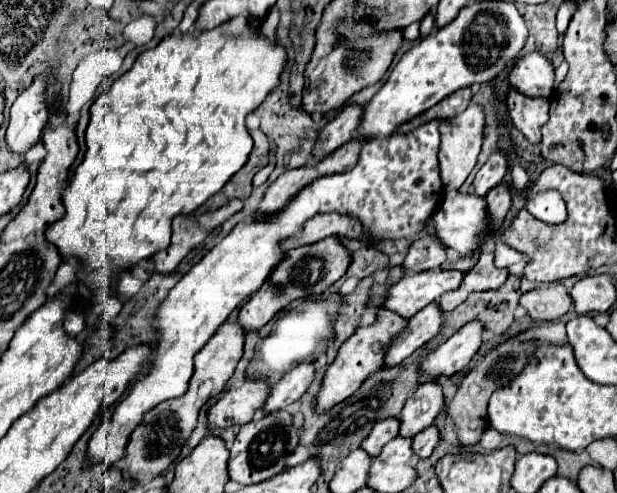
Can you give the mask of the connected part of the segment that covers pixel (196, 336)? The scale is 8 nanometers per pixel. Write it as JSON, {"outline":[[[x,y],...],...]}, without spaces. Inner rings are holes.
{"outline":[[[431,120],[427,124],[421,124],[409,134],[393,134],[389,138],[375,138],[367,142],[361,150],[359,162],[353,170],[341,172],[341,174],[327,174],[311,184],[303,186],[285,208],[279,212],[273,212],[269,216],[259,216],[249,222],[239,222],[217,246],[213,246],[201,262],[197,262],[181,280],[179,284],[169,292],[161,308],[157,310],[157,328],[159,328],[159,338],[157,338],[157,356],[153,360],[153,368],[149,376],[139,378],[135,386],[129,390],[123,402],[115,406],[115,412],[111,420],[105,420],[99,430],[93,434],[89,440],[89,460],[87,464],[93,462],[109,462],[115,464],[127,446],[127,438],[133,432],[133,428],[141,422],[143,412],[151,410],[155,404],[163,400],[171,400],[177,396],[183,396],[187,392],[189,376],[193,374],[193,356],[207,344],[207,340],[217,332],[217,328],[227,320],[227,316],[243,302],[247,296],[257,292],[261,284],[271,276],[271,270],[285,258],[285,252],[281,248],[281,242],[285,242],[289,236],[297,234],[303,230],[305,222],[315,216],[315,214],[325,214],[325,212],[339,212],[339,214],[349,214],[361,222],[361,230],[367,236],[365,240],[361,238],[347,238],[347,236],[337,236],[341,244],[349,252],[357,252],[361,248],[375,248],[383,240],[397,240],[397,238],[409,238],[421,234],[421,230],[427,226],[429,218],[437,210],[439,202],[443,200],[443,190],[445,184],[441,180],[441,168],[439,168],[439,146],[441,146],[441,132],[439,126],[443,120]]]}

